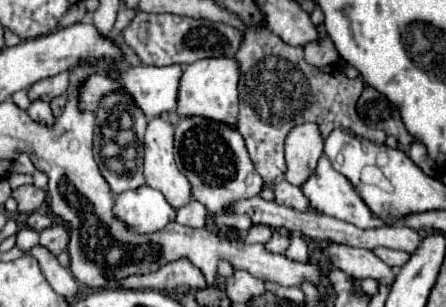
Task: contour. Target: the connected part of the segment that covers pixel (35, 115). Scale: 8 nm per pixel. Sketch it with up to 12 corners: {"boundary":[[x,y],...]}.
{"boundary":[[31,101],[27,115],[39,125],[53,125],[49,103]]}

